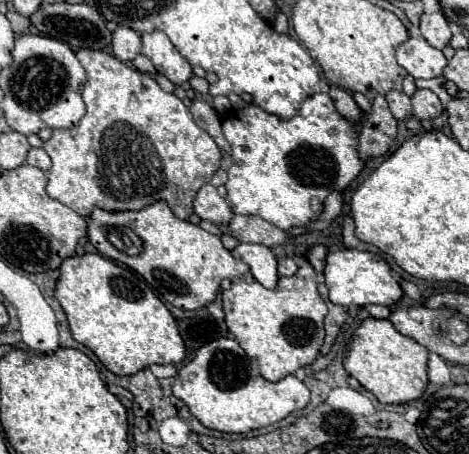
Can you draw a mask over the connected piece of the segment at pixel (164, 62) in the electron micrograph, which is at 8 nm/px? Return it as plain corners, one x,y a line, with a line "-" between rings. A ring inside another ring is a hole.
155,30
151,34
143,34
143,50
141,54
145,54
155,70
163,76
167,76
173,84
185,84
189,82
189,78
193,76
193,68
189,64
187,58
181,56
181,52
169,42
167,34
161,30

